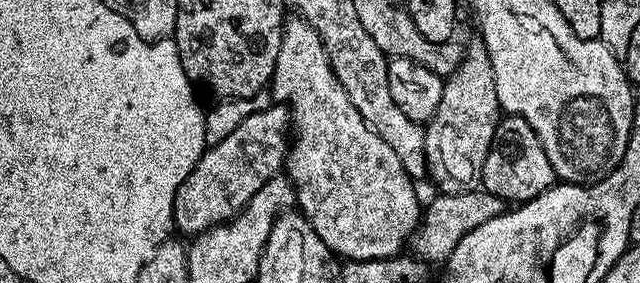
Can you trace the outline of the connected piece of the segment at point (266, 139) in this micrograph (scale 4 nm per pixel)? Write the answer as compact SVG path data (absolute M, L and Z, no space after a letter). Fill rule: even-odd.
M281 103L271 104L270 109L262 113L249 115L240 127L226 139L209 146L205 153L192 169L192 173L184 179L179 190L174 196L174 228L180 234L190 233L197 235L203 233L205 229L212 229L216 225L225 225L232 220L236 214L240 213L252 197L264 187L274 177L283 172L282 164L288 161L288 137L291 132L292 122L290 119L290 110Z

